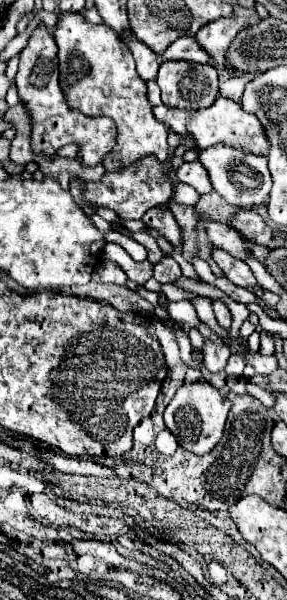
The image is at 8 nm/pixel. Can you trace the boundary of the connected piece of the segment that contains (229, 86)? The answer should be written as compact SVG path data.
M240 72L240 76L232 76L232 78L226 78L222 76L220 80L220 94L226 96L226 98L232 98L232 100L240 100L242 98L242 88L246 88L246 84L251 80L256 80L262 72L254 72L254 74L244 74Z

